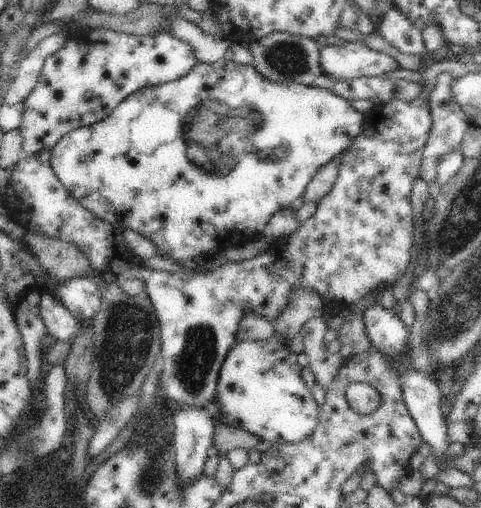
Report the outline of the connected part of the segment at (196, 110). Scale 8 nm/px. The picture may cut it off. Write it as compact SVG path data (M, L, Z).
M222 58L214 63L198 61L196 66L183 78L158 86L142 88L130 94L119 106L101 122L90 127L81 127L66 134L50 151L51 166L54 174L68 193L96 218L112 223L118 230L134 230L144 238L150 238L158 248L160 255L174 261L192 260L198 256L214 258L219 252L243 244L245 240L263 235L270 218L305 194L306 187L320 167L345 154L351 144L362 134L369 115L363 115L352 108L349 101L336 96L330 90L302 86L296 82L276 84L258 74L252 66L240 66L233 60Z

